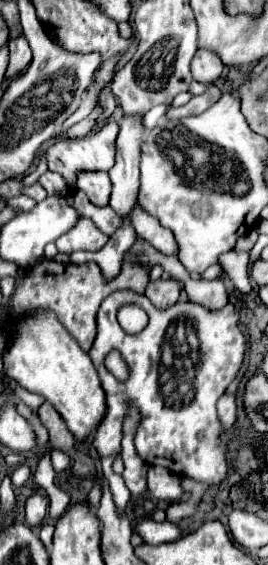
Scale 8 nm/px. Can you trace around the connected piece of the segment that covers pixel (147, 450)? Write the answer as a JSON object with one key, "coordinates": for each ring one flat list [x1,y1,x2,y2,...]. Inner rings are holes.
{"coordinates":[[121,290,105,298,97,312,97,338,89,350,107,396,105,422,101,422,93,438,93,446,97,448,97,452,101,456,121,452,119,448,123,440,123,420,127,416,127,408,137,406,141,418,135,432,135,448,149,466,163,466,167,470,173,470,175,474,185,474,209,482,211,486,221,484,227,476,227,432,223,438,223,428,217,420,215,404,223,396,225,388,233,382,243,362,247,338,241,334,237,318,239,310,231,302,223,310,211,312,187,300,179,300,169,310,157,310,145,298,145,294,133,294,129,290],[127,304,143,308,149,316,147,328,139,334,123,332,115,318,115,306],[181,324,189,324,195,340,199,342,199,362,193,362,191,358,193,352,189,336,179,342,171,340,173,330],[113,348,121,352,131,368,131,376,127,382,119,382,103,366,105,356],[199,432,205,432,205,438,199,438]]}

